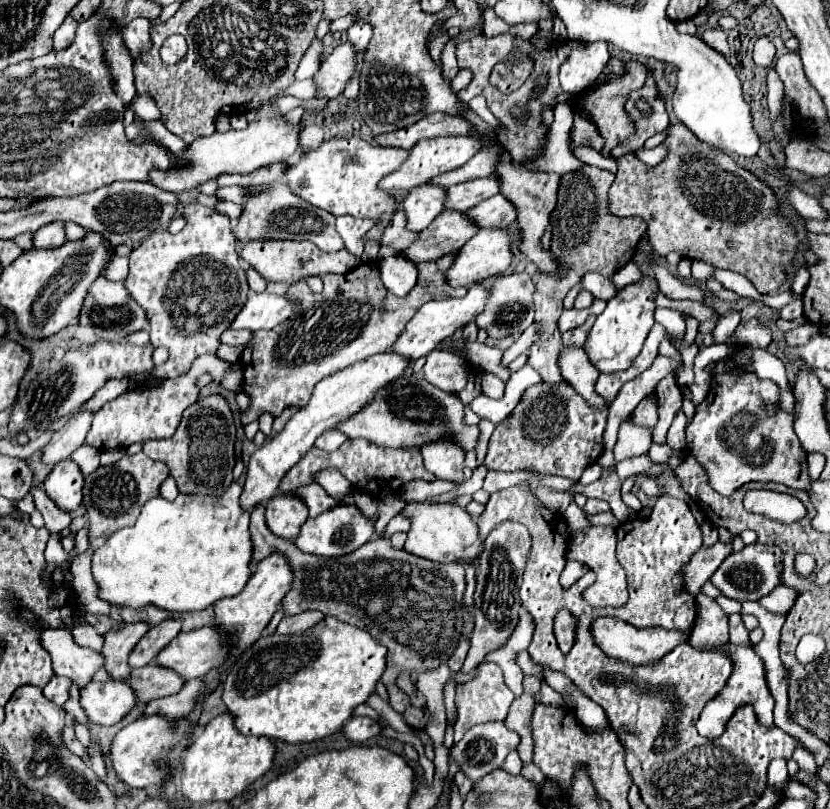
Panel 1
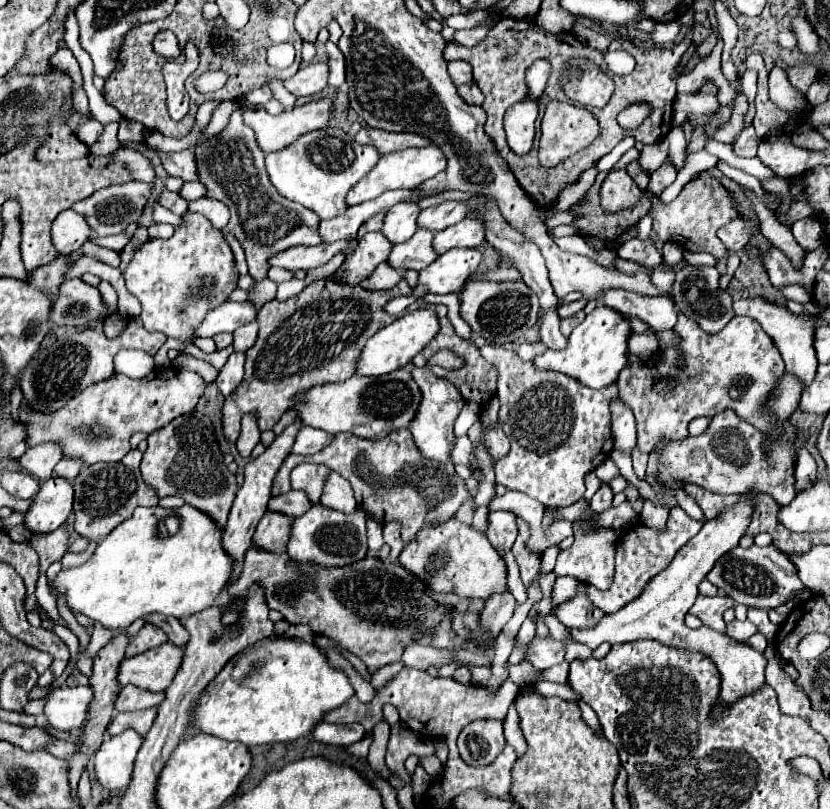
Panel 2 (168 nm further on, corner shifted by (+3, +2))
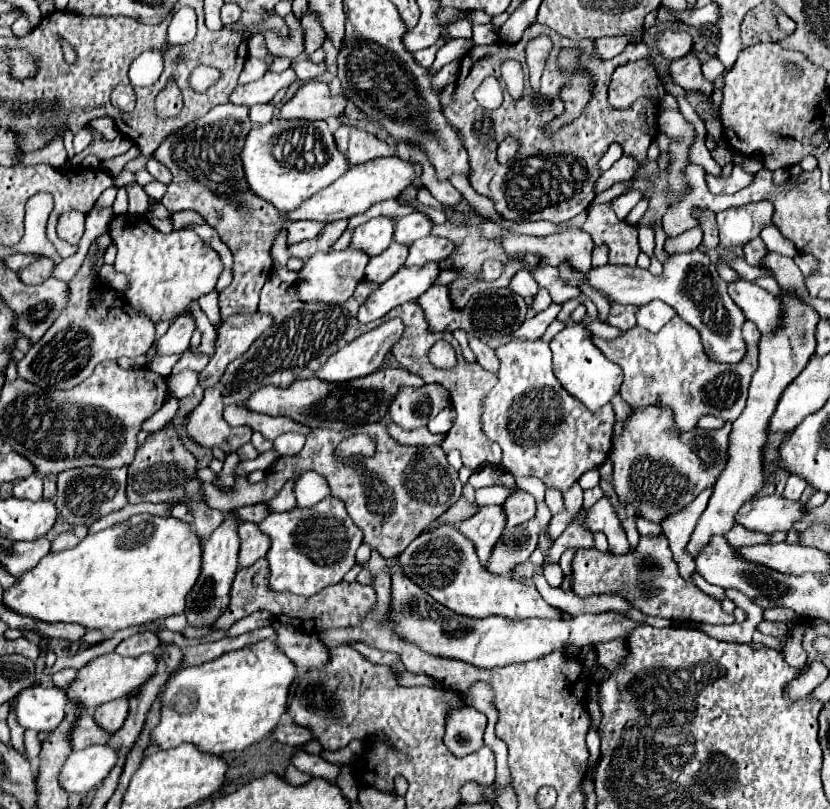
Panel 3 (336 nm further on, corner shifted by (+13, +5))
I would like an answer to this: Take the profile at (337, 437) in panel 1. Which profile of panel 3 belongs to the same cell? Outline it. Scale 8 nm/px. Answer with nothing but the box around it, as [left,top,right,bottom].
[275,432,305,456]

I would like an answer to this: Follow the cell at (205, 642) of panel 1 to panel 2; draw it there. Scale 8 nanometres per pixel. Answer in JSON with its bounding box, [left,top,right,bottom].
[119,641,185,691]

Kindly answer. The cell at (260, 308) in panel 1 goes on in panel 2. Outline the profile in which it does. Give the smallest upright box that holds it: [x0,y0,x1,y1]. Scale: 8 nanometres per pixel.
[197,301,257,337]

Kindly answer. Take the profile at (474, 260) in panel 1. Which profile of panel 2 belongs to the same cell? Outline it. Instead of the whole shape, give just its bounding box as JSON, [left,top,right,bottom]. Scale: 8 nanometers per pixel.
[387,247,483,315]

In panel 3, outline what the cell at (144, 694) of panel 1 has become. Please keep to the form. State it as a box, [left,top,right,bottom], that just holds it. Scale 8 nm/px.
[93,698,129,732]

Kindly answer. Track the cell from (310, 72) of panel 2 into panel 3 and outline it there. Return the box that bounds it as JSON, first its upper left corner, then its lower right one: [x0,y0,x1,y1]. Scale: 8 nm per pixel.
[229,68,297,106]

